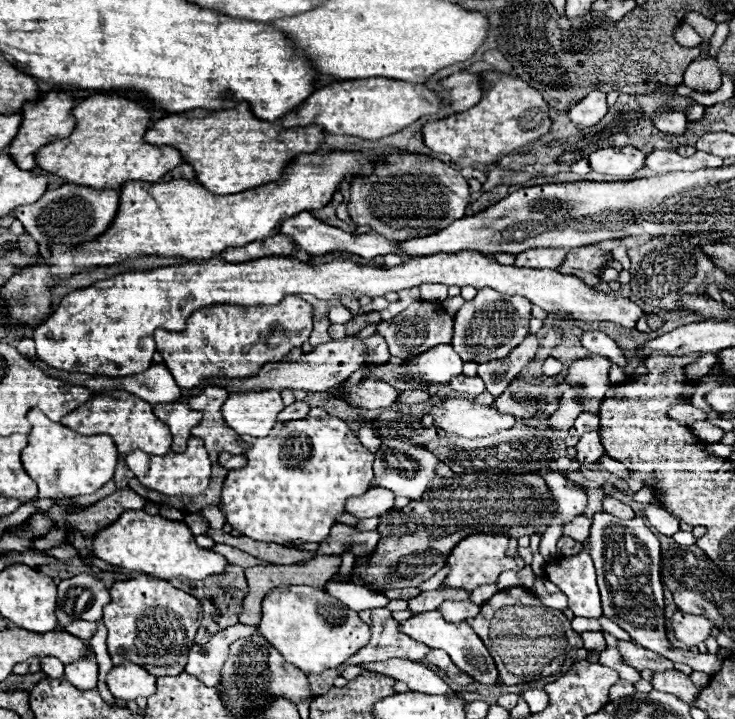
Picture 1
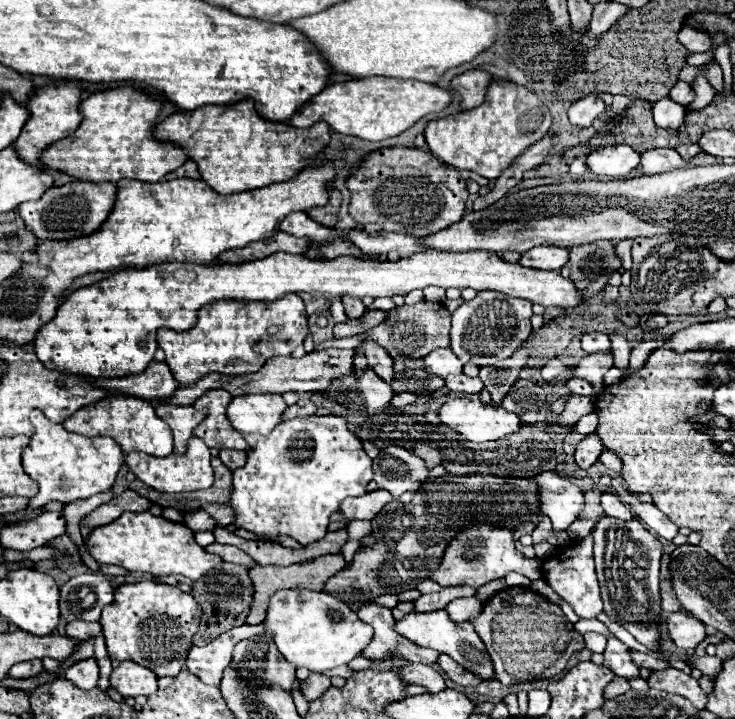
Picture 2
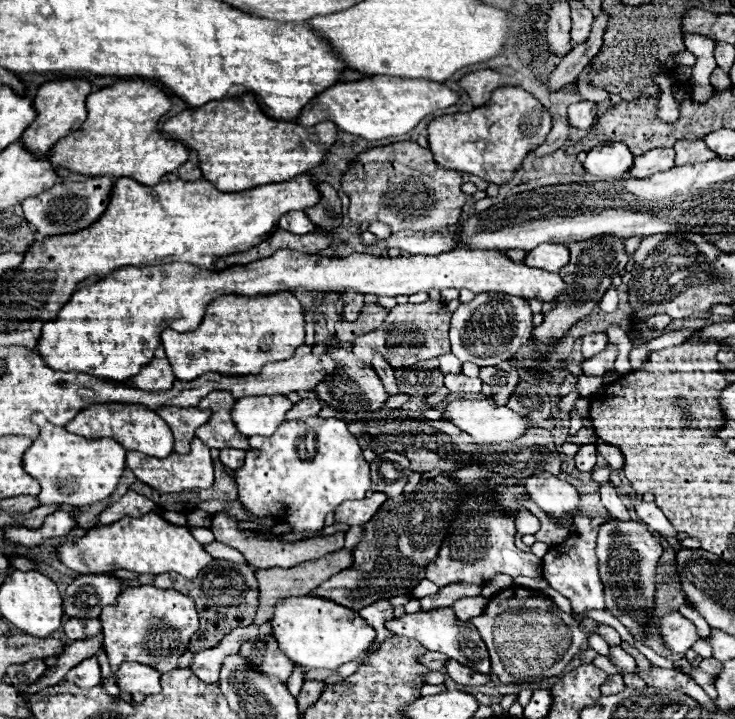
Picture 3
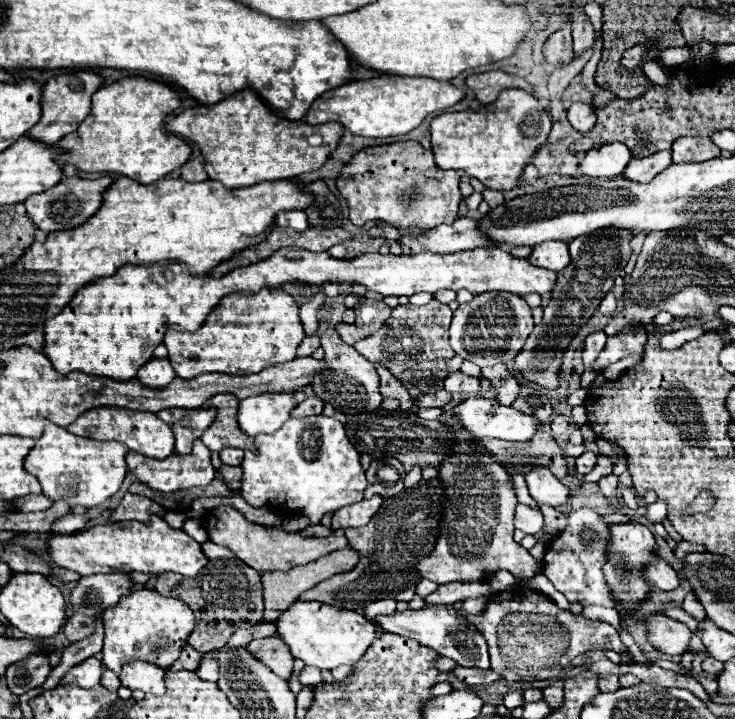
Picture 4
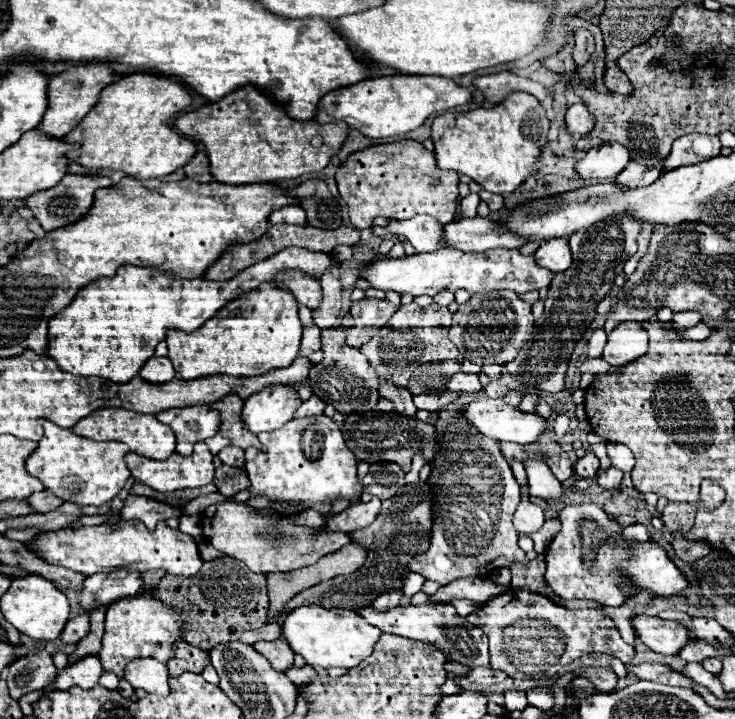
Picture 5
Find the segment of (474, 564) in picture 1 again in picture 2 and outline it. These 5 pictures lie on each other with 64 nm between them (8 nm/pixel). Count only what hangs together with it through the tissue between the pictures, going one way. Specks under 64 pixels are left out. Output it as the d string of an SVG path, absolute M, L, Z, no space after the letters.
M474 524L466 530L462 530L446 548L444 558L440 562L440 568L432 574L432 580L436 580L440 586L472 586L480 588L492 580L504 578L508 572L518 572L528 576L530 580L542 578L540 574L540 562L534 558L526 558L514 548L512 530L492 526L492 524Z

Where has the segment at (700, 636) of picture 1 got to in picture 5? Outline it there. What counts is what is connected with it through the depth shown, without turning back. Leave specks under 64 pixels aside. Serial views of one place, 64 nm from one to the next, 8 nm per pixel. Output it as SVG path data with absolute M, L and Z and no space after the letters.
M640 614L634 620L634 628L642 638L642 642L652 652L658 652L664 656L674 656L682 650L682 646L688 644L688 630L678 622Z

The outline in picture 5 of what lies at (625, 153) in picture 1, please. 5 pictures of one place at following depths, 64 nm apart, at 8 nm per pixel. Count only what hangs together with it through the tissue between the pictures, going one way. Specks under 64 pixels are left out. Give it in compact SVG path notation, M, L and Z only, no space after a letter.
M610 142L588 150L588 154L578 160L576 172L580 178L616 178L616 174L620 174L628 162L628 148L620 146L618 142Z

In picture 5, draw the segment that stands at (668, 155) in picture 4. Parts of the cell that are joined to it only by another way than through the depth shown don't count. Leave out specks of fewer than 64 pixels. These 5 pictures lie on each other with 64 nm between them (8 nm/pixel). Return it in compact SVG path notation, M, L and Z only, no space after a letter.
M630 160L628 166L616 176L616 182L620 182L622 186L628 186L628 188L648 186L650 182L654 182L662 174L662 168L664 168L664 160L660 160L660 164L654 168L646 168L642 164Z

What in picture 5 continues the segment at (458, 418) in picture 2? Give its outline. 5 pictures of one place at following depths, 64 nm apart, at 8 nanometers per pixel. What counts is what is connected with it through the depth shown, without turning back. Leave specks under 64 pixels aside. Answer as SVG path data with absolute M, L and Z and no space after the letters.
M502 398L474 400L464 408L464 418L484 436L500 442L532 444L546 430L546 420L520 412L502 402Z

